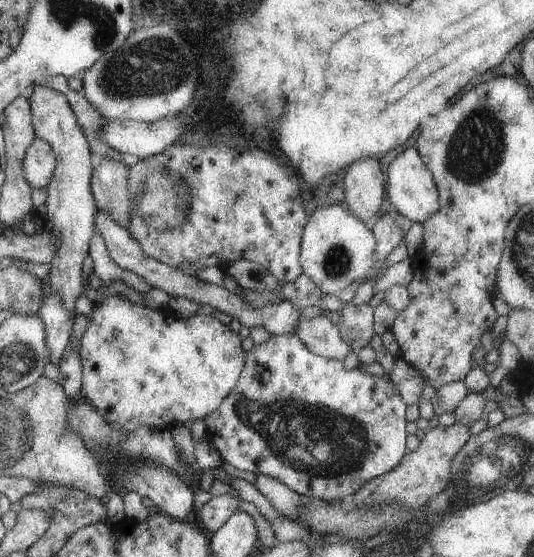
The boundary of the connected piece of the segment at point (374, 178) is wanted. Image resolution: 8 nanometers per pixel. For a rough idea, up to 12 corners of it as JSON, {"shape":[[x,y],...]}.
{"shape":[[360,159],[344,179],[347,207],[375,219],[385,193],[381,163]]}

